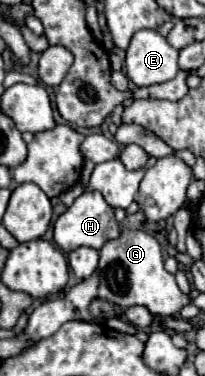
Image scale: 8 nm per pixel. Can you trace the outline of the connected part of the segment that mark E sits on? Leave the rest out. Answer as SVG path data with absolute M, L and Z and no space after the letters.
M150 29L134 33L126 51L126 75L138 85L156 85L174 79L178 73L178 51L168 41Z

